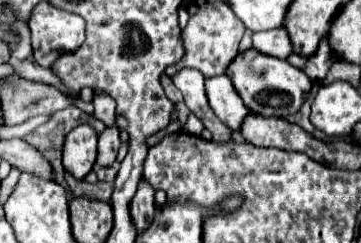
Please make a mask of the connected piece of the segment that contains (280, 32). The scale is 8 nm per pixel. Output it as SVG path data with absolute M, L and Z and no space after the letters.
M270 29L270 31L258 31L252 35L252 47L260 53L286 59L292 53L292 45L288 41L288 35L284 29Z

